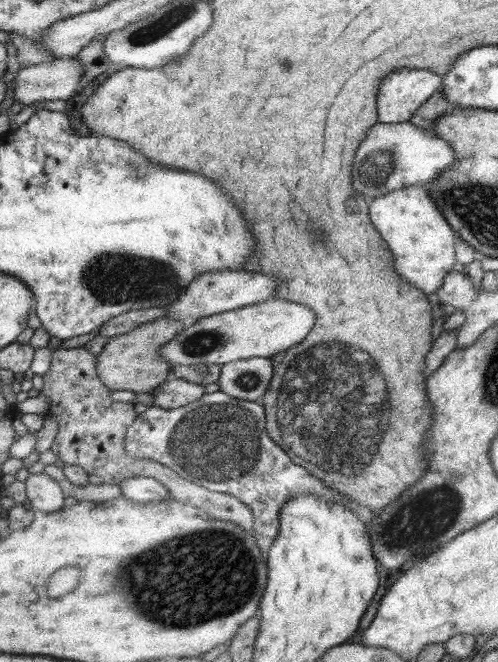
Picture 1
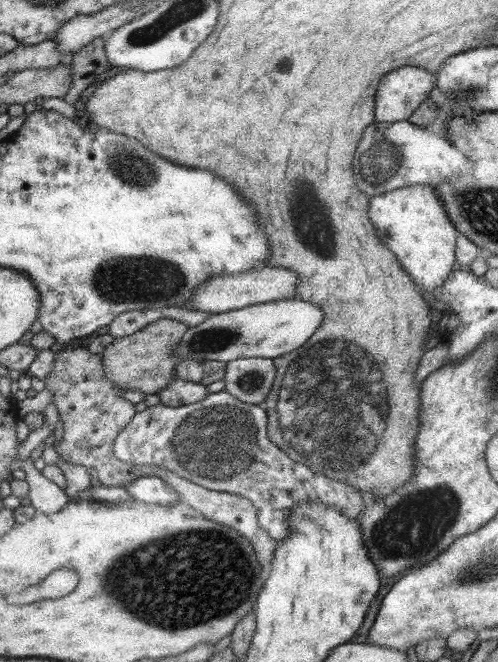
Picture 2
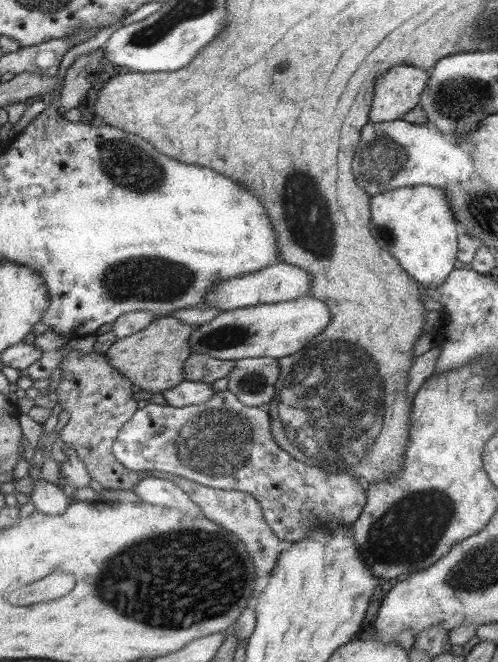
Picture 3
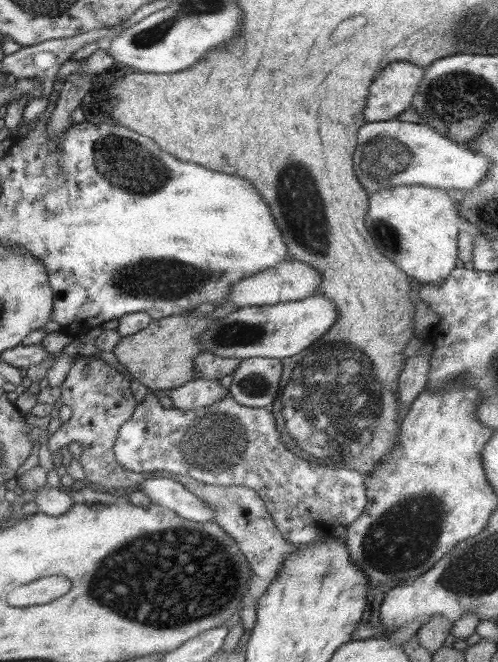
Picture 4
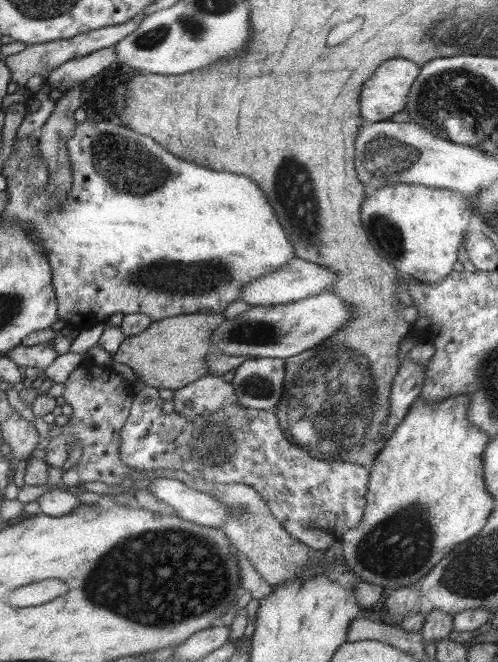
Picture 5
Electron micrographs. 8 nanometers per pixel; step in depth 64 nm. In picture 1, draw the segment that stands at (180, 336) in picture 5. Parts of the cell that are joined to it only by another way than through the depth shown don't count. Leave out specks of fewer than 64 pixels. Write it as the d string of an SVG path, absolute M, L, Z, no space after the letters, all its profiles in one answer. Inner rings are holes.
M168 317L144 322L130 333L110 337L102 352L96 355L96 373L104 385L112 390L130 390L137 394L152 393L154 388L171 377L172 364L164 361L160 350L172 339L177 338L187 323Z

